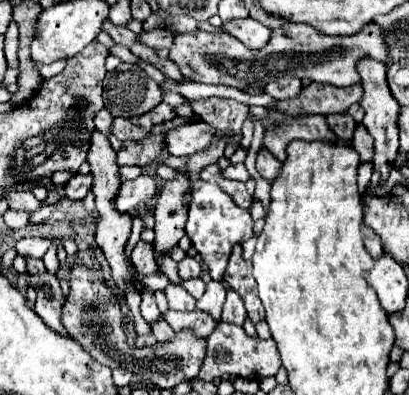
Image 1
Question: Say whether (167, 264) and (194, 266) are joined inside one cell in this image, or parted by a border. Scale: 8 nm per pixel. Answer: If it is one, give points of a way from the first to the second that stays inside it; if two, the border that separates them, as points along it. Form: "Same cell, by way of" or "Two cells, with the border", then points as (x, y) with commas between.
Two cells, with the border (178, 262), (178, 273), (183, 280)

